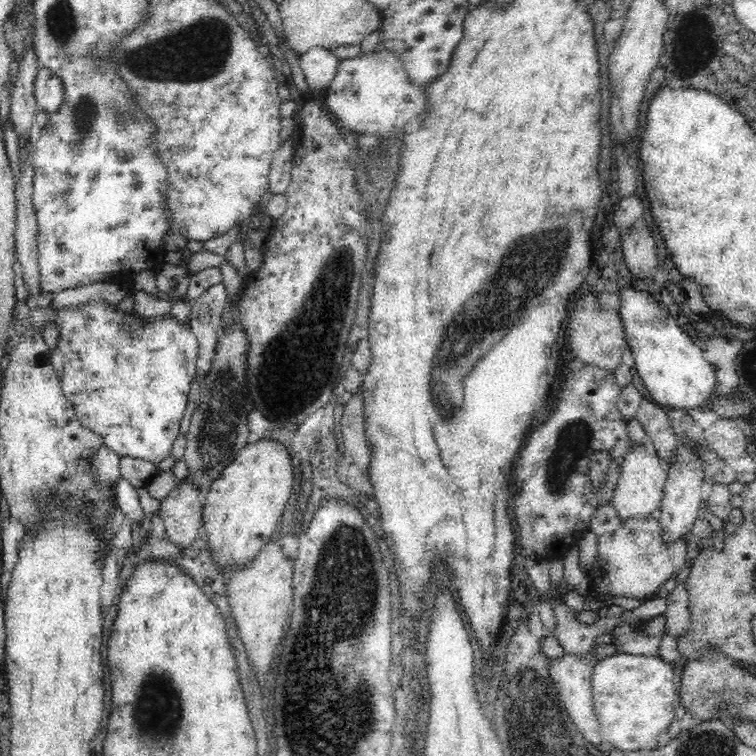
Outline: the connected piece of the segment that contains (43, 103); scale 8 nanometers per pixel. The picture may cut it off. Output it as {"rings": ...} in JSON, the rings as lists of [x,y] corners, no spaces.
{"rings":[[[40,67],[40,73],[34,84],[37,106],[49,114],[56,112],[64,102],[64,86],[63,81],[56,74],[52,74],[50,69]]]}

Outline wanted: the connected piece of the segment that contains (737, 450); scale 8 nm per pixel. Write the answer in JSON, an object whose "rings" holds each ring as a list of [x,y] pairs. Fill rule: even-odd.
{"rings":[[[722,417],[717,420],[705,430],[705,437],[721,459],[740,458],[746,453],[746,432],[734,418]]]}

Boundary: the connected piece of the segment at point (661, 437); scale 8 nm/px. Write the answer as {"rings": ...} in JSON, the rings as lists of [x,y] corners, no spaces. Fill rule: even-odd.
{"rings":[[[644,398],[638,407],[637,419],[644,425],[646,434],[655,446],[654,454],[660,457],[662,463],[667,463],[673,448],[679,443],[667,412],[656,402],[652,403]]]}

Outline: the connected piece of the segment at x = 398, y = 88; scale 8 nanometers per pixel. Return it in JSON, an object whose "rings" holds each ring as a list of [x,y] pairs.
{"rings":[[[375,48],[373,53],[363,54],[360,52],[356,58],[340,60],[340,67],[335,78],[325,89],[326,93],[320,98],[327,111],[340,120],[342,127],[354,131],[360,136],[371,134],[382,142],[394,136],[394,131],[397,128],[401,128],[404,132],[408,124],[416,124],[416,120],[419,120],[421,114],[427,109],[427,96],[425,94],[428,92],[429,86],[416,88],[416,85],[412,85],[408,81],[403,62],[399,57],[392,55],[388,49],[378,53],[378,48]]]}

